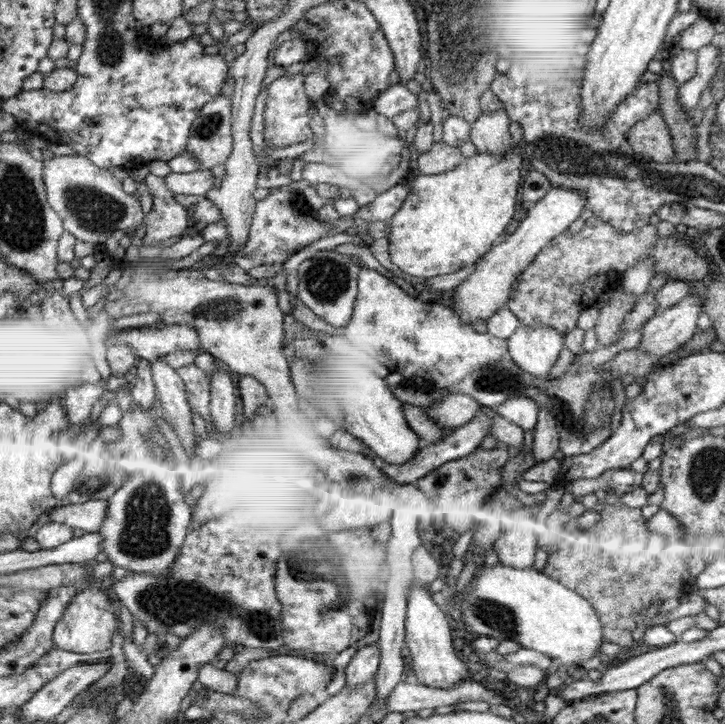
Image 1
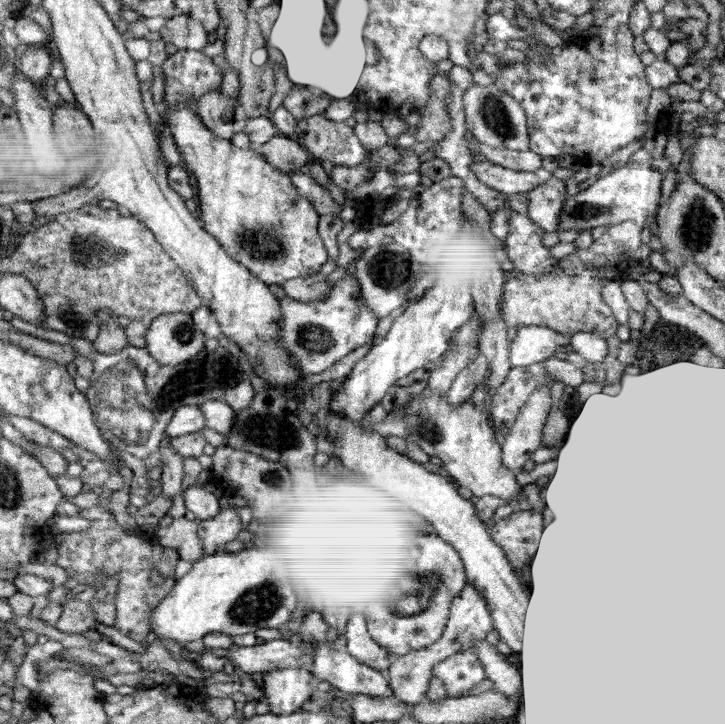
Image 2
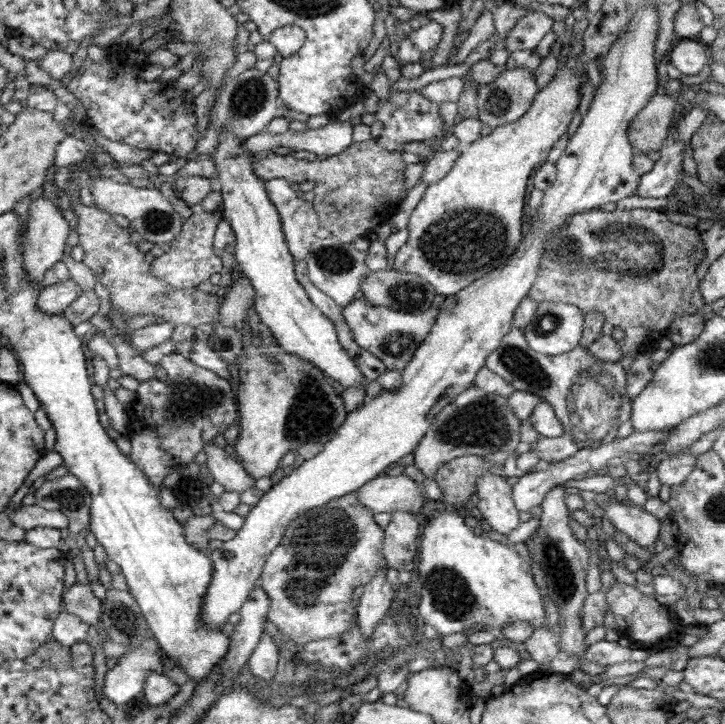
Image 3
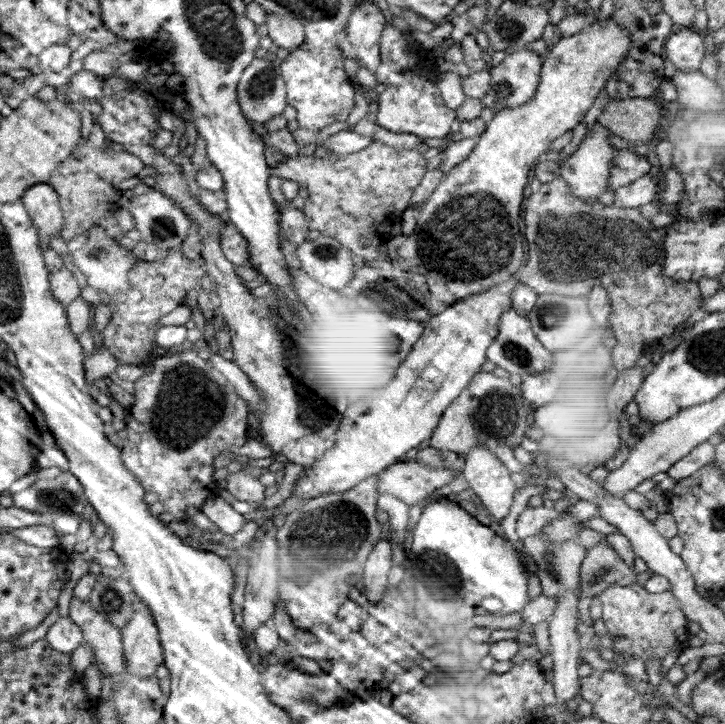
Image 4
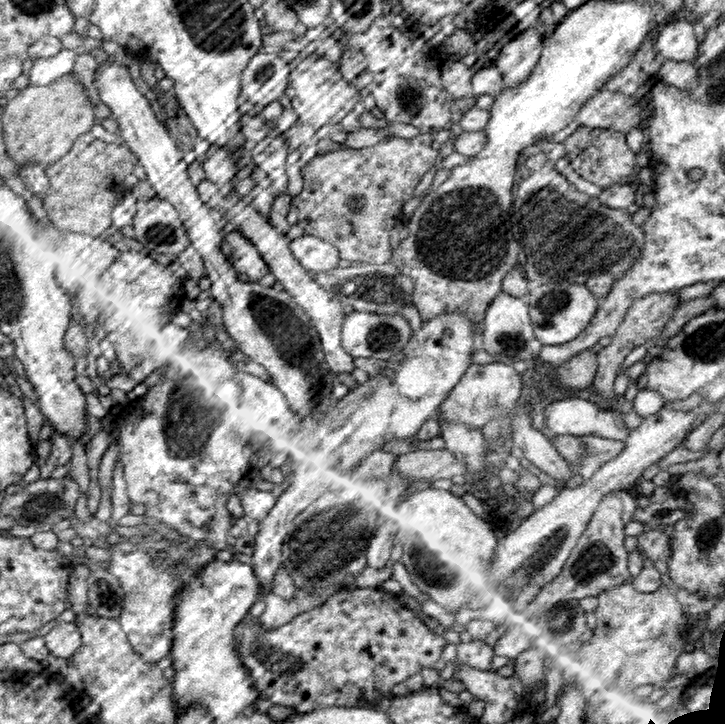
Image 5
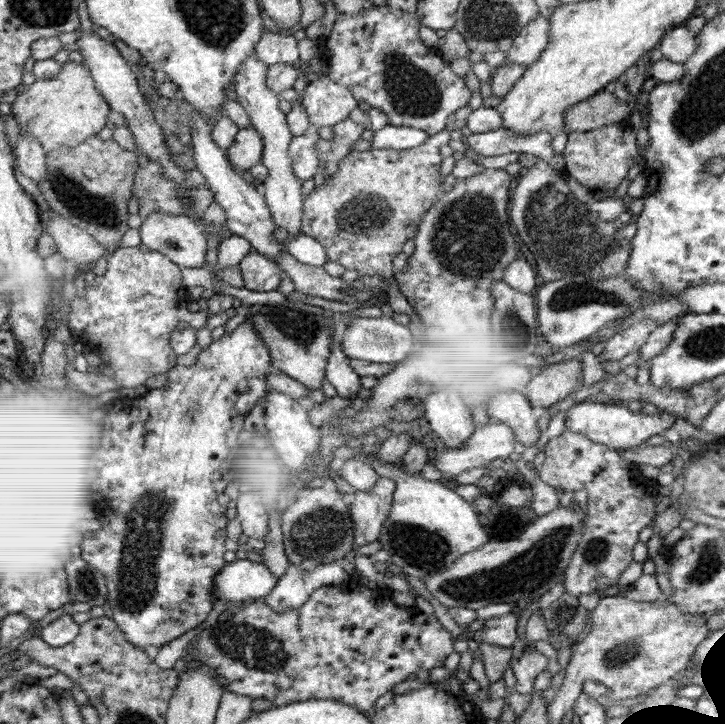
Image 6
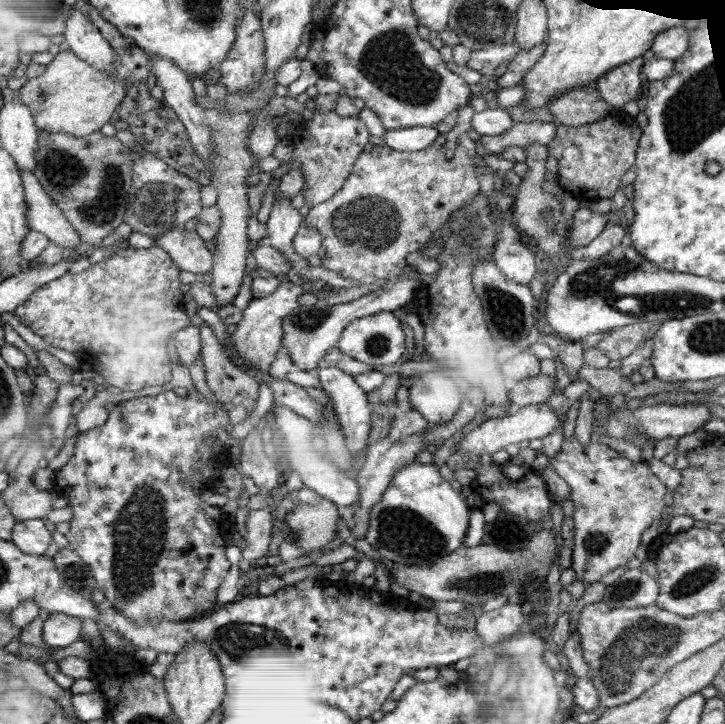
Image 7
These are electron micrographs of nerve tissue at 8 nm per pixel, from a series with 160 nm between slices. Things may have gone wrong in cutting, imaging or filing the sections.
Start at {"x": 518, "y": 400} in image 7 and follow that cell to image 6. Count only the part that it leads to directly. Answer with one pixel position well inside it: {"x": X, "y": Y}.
{"x": 557, "y": 382}

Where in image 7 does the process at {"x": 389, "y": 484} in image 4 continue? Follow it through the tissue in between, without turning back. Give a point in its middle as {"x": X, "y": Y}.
{"x": 537, "y": 422}

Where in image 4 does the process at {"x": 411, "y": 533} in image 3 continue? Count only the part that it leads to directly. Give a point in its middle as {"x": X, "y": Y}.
{"x": 399, "y": 514}

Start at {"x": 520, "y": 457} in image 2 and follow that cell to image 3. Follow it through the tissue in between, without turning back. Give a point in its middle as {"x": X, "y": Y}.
{"x": 224, "y": 469}

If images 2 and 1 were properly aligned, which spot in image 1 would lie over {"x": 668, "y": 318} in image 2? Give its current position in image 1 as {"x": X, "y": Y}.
{"x": 48, "y": 317}

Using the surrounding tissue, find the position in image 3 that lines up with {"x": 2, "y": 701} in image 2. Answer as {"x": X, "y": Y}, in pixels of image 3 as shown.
{"x": 722, "y": 701}

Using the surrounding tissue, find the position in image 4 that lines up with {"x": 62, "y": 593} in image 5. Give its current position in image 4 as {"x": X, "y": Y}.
{"x": 58, "y": 589}

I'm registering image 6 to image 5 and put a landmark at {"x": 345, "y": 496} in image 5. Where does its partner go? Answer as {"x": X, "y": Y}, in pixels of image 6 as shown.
{"x": 338, "y": 496}

